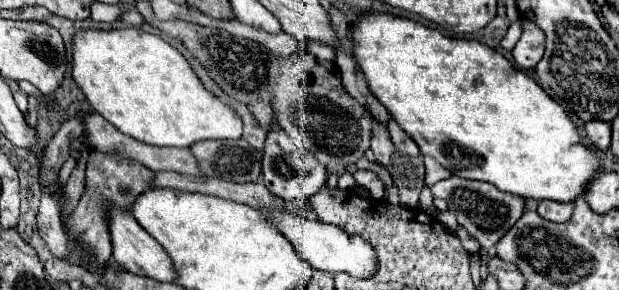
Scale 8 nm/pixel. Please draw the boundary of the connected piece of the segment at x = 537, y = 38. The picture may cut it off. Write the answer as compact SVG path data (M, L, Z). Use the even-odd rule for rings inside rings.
M522 20L522 36L512 50L516 66L534 68L544 56L544 40L544 32L534 22Z

